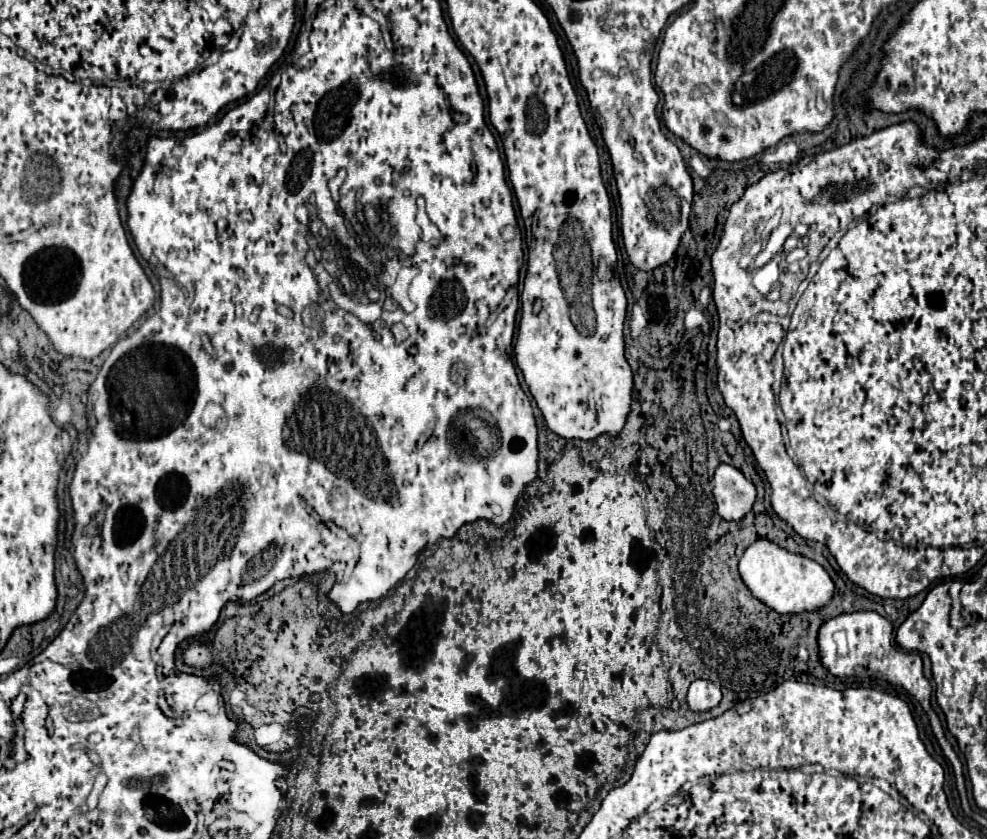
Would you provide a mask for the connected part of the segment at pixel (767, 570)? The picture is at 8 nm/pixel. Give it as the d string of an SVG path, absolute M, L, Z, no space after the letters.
M756 539L752 545L748 545L740 557L738 571L750 593L776 613L816 611L834 595L834 583L822 565L800 553L786 551L770 539Z

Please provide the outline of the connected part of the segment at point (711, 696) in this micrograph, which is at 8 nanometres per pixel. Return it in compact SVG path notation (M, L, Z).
M696 679L696 681L692 681L686 699L688 699L688 705L692 711L710 711L722 699L720 685L706 681L706 679Z

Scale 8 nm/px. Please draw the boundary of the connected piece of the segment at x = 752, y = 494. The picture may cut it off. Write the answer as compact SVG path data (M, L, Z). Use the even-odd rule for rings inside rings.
M720 463L712 477L712 495L722 519L740 521L756 501L756 487L742 475L742 471Z

